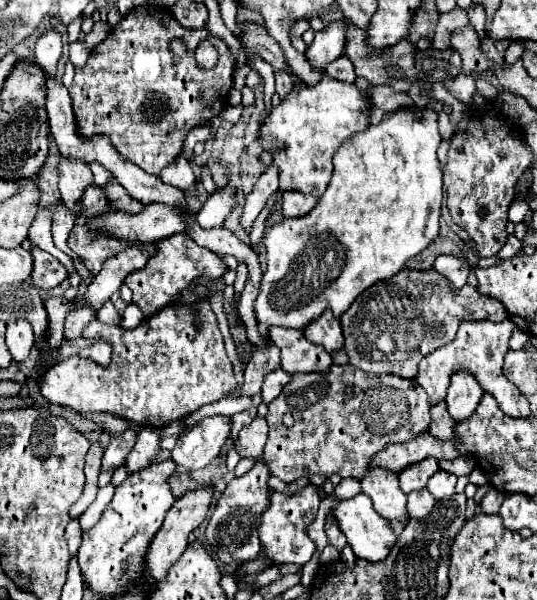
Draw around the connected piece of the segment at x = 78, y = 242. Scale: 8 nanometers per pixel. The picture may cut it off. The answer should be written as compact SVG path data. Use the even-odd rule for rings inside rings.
M75 223L75 227L69 233L67 245L77 255L81 255L85 267L93 275L97 275L109 257L117 255L127 247L137 247L141 245L141 241L117 239L115 235L107 235L105 231L91 231L87 223Z

